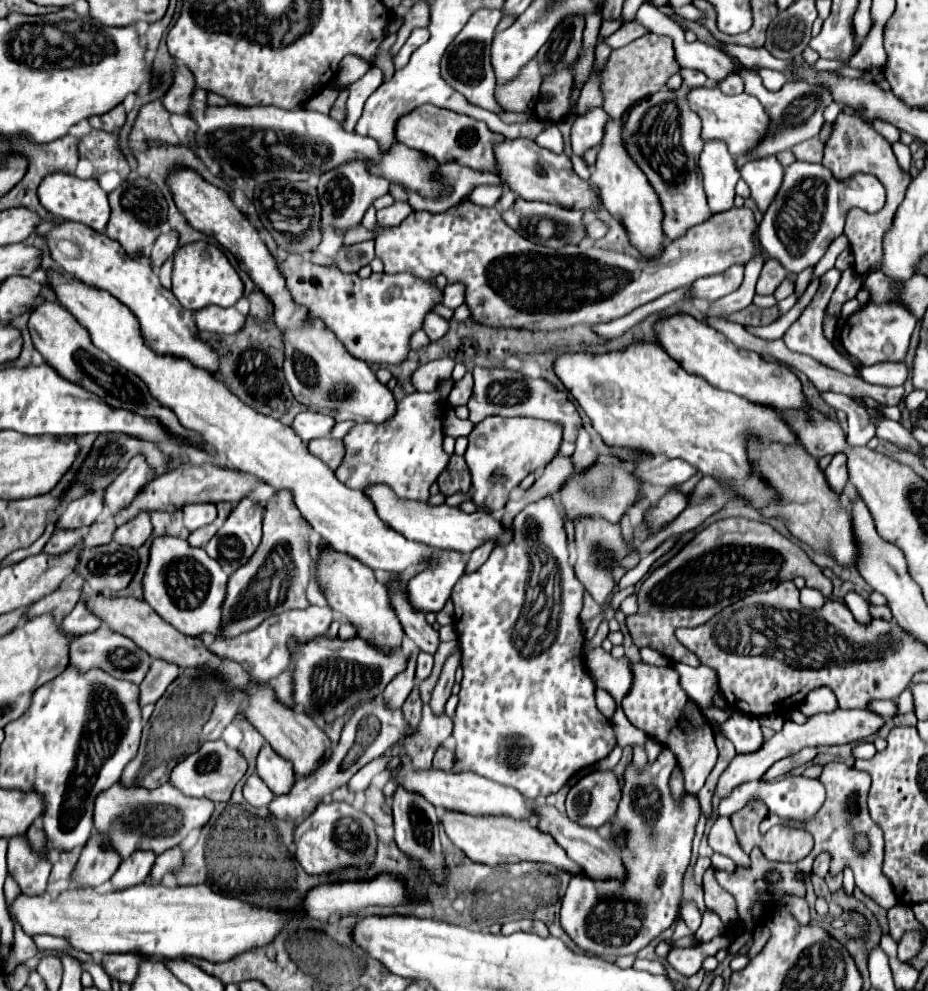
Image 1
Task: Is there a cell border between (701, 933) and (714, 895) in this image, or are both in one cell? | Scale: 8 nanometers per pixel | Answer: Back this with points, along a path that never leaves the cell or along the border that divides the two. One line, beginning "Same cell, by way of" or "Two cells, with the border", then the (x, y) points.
Two cells, with the border (707, 909), (711, 910), (713, 913), (716, 913), (720, 917), (720, 920), (722, 920), (723, 922), (723, 928)

